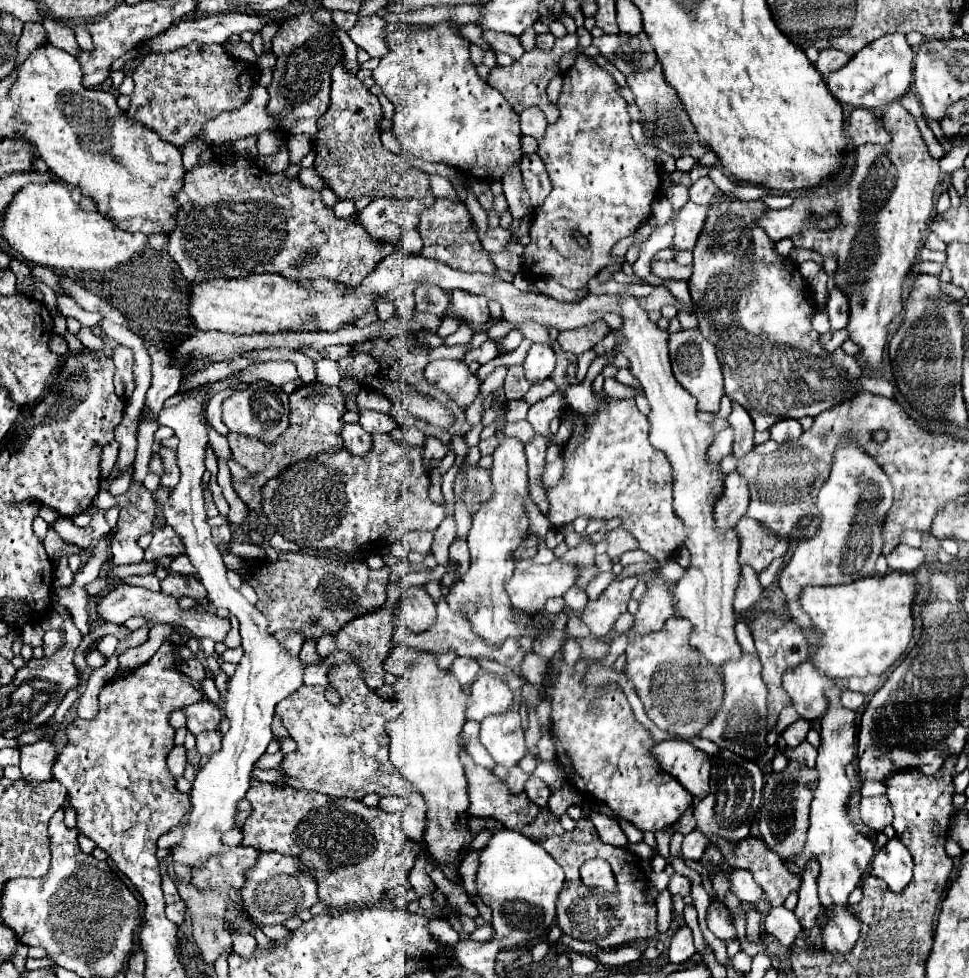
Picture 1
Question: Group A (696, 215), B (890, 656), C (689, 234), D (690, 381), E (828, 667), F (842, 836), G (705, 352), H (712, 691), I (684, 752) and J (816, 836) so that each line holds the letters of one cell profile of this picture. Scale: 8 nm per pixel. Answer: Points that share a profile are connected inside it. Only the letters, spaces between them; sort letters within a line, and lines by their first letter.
A C
B E
D G
F J
H
I

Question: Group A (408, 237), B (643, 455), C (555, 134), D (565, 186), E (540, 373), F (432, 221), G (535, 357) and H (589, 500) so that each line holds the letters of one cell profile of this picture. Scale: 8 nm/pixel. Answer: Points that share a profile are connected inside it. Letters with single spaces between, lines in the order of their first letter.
A
B H
C D
E G
F

